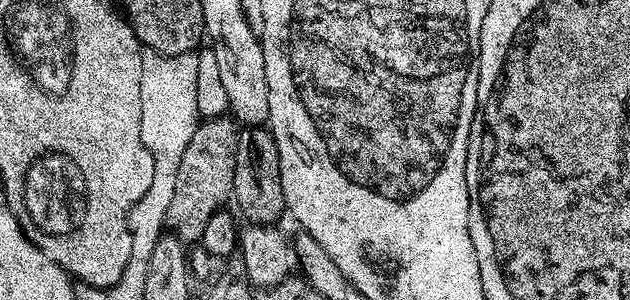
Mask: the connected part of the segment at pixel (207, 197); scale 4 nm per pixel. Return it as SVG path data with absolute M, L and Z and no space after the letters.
M229 114L199 122L192 133L192 141L188 141L188 149L184 149L184 157L180 157L180 173L176 173L176 189L172 193L172 205L168 205L166 227L183 244L197 244L204 233L204 225L208 225L208 217L231 202L239 130L239 124Z

